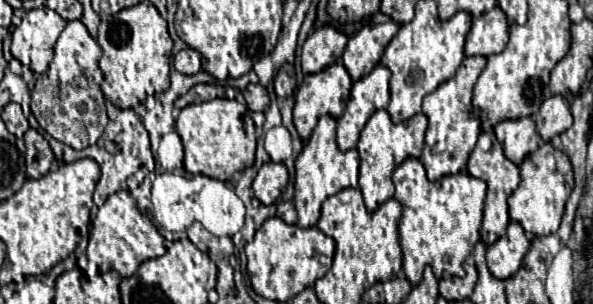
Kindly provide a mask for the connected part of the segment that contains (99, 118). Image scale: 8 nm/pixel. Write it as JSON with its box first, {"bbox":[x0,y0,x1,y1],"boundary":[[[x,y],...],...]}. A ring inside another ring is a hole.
{"bbox":[31,21,107,149],"boundary":[[[69,21],[55,43],[55,57],[49,69],[41,75],[39,83],[31,93],[31,111],[37,123],[57,141],[73,147],[85,149],[95,145],[103,135],[107,125],[105,99],[101,91],[103,73],[99,69],[101,47],[87,33],[81,21]]]}

